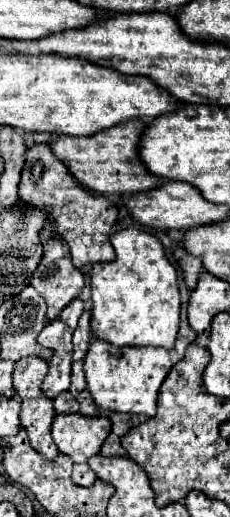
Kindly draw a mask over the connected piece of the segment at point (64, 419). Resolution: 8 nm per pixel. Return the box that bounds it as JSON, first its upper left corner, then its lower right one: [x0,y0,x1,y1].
[52,414,110,486]

